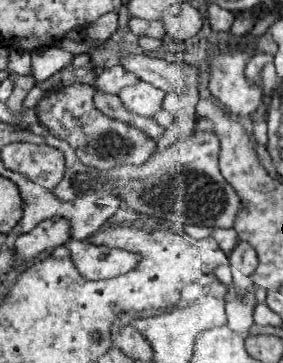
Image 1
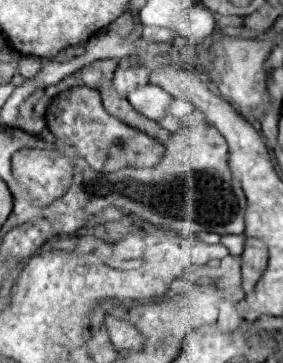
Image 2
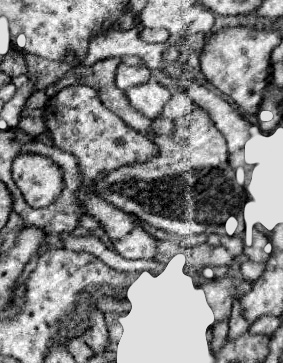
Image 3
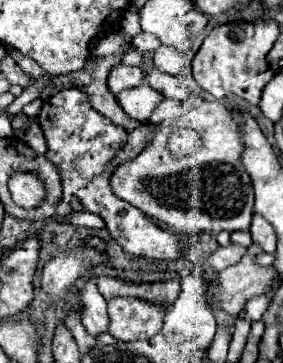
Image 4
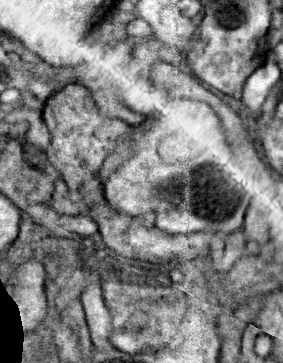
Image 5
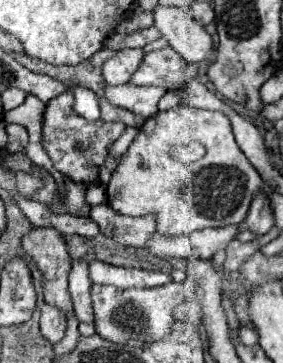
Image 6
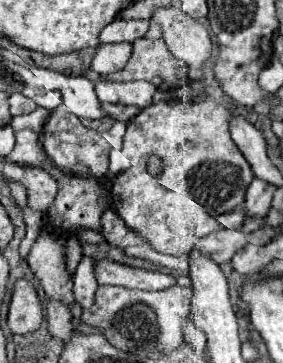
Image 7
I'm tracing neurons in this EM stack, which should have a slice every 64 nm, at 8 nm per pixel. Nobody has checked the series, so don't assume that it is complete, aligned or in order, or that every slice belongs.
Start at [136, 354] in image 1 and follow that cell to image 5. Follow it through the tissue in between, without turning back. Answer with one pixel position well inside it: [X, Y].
[136, 329]

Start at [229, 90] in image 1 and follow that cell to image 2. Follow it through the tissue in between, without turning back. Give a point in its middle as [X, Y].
[237, 66]

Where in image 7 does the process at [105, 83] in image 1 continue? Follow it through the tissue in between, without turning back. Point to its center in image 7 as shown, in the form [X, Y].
[111, 58]

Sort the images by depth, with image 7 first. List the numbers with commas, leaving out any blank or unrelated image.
7, 6, 5, 4, 3, 2, 1

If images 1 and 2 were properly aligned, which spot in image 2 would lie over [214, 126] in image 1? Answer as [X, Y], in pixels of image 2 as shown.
[224, 131]

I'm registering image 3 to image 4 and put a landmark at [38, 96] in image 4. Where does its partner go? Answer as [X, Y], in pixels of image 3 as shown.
[44, 92]

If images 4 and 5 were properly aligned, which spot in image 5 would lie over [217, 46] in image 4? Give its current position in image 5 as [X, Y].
[210, 32]

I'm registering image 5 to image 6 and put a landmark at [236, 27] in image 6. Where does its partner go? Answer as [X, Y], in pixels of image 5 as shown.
[223, 17]

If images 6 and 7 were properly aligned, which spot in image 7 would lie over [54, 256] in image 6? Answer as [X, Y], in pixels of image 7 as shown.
[61, 262]

